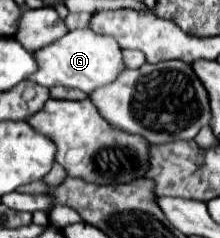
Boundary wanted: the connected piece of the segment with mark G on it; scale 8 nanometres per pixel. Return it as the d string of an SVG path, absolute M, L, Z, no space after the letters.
M88 28L72 30L64 34L60 40L48 44L48 48L40 48L34 54L36 54L38 72L32 74L32 82L46 88L60 84L66 88L78 88L88 94L104 84L114 82L116 76L124 70L122 50L118 48L116 40L110 40L108 36L98 36Z

